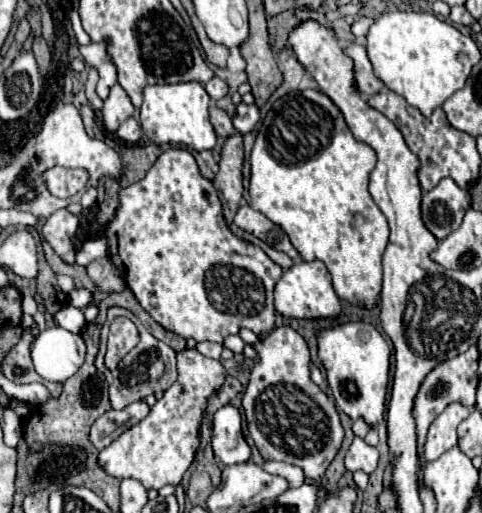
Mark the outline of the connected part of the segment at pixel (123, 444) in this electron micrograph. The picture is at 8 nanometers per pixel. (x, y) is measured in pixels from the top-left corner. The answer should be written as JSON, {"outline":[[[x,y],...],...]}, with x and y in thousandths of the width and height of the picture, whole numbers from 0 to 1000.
{"outline":[[[384,678],[380,686],[371,686],[363,749],[338,764],[305,815],[259,838],[247,854],[239,854],[222,873],[205,881],[210,912],[247,936],[280,932],[305,955],[330,955],[342,943],[367,947],[409,885],[417,862],[413,838],[434,776],[463,756],[467,733],[471,725],[454,702],[425,698],[405,678]]]}

